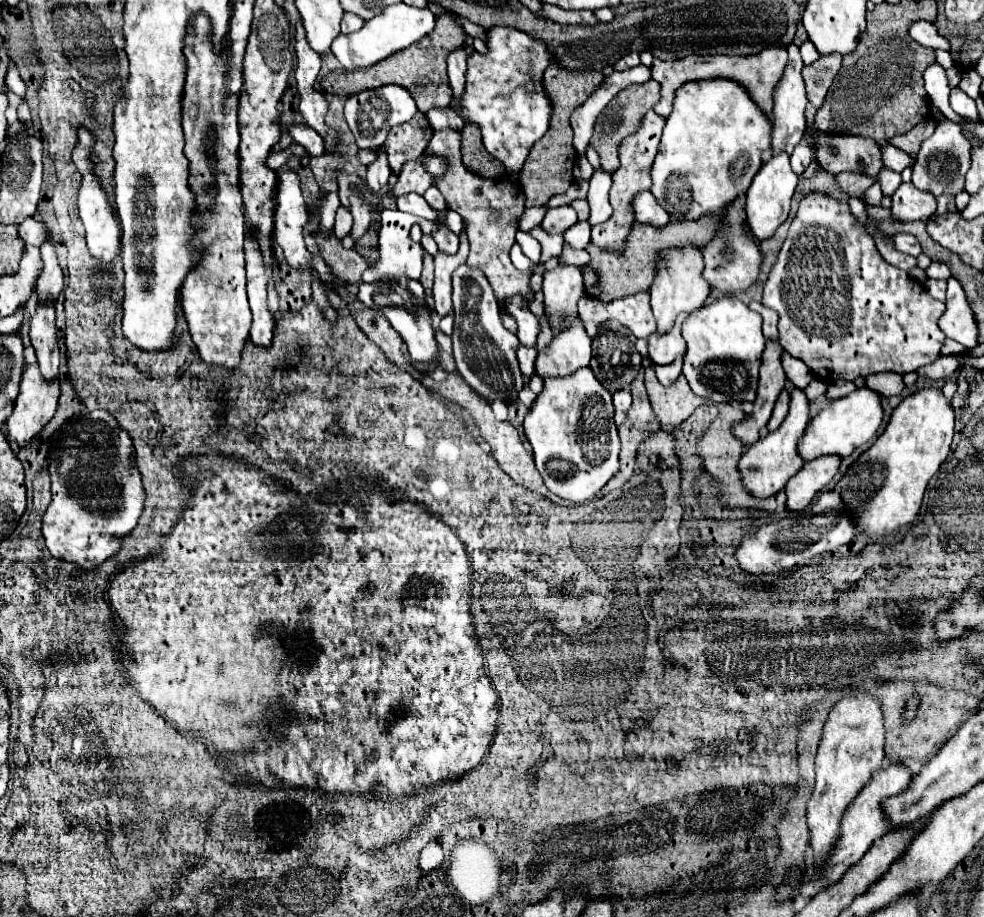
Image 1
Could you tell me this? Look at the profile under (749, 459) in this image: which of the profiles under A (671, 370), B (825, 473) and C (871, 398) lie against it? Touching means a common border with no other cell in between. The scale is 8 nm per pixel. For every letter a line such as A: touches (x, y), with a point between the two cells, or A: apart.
A: apart
B: touches (793, 475)
C: touches (797, 442)

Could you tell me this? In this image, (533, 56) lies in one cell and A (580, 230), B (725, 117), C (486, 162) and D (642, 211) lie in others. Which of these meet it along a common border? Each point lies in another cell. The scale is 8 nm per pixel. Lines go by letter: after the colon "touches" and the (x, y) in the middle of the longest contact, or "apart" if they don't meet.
A: apart
B: apart
C: touches (485, 147)
D: apart

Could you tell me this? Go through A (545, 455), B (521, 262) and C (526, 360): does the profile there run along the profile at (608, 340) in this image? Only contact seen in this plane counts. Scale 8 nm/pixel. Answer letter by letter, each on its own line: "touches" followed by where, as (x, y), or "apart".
A: touches (599, 380)
B: apart
C: apart

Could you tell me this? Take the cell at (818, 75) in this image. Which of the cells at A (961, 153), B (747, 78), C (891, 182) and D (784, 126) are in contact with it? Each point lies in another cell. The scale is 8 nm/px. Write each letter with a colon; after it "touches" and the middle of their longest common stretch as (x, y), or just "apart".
A: apart
B: apart
C: apart
D: touches (804, 84)

